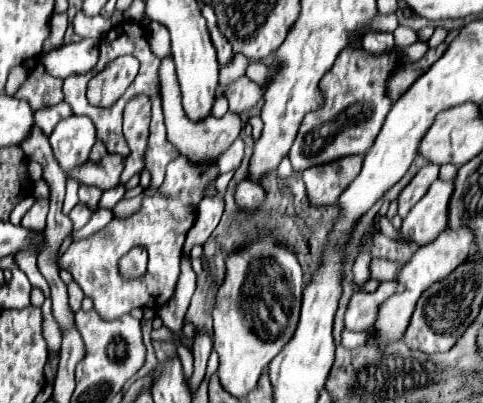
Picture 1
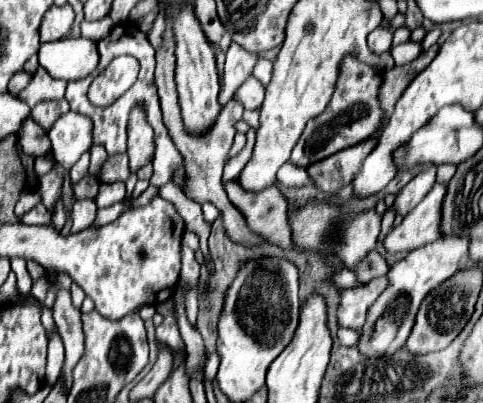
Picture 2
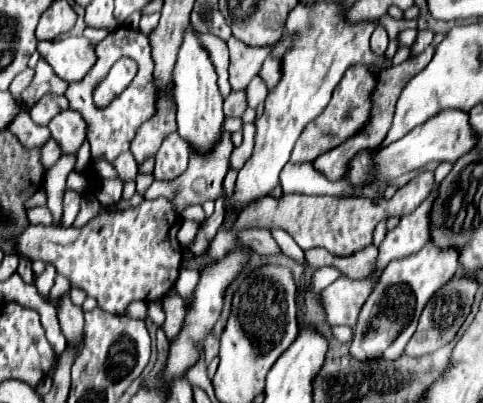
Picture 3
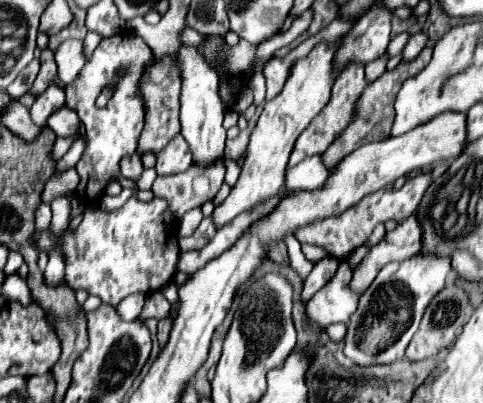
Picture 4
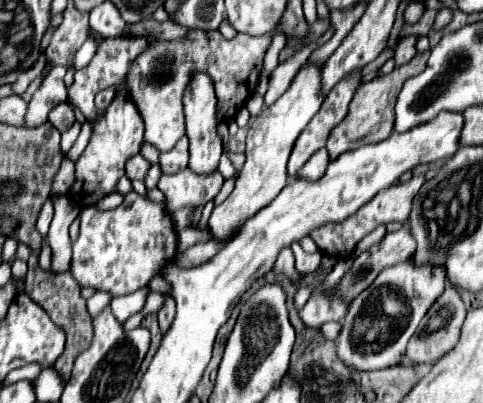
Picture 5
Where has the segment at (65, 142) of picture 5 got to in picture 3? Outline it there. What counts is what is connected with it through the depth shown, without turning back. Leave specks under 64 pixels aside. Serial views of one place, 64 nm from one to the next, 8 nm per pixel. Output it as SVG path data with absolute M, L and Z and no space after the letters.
M50 138L50 140L42 147L41 162L46 170L50 169L61 157L61 149L58 143Z

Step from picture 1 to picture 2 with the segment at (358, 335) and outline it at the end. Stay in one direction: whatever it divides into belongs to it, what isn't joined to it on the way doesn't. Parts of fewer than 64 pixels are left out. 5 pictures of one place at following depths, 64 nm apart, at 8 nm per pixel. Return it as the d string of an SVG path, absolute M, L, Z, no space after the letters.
M340 328L340 330L338 330L338 340L340 340L340 344L344 344L344 346L356 346L358 332L352 330L352 328Z

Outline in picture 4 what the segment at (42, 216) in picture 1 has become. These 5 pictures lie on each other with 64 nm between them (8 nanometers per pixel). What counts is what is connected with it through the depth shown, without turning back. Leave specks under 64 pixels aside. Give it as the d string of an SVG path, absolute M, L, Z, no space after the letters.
M40 204L40 208L36 210L36 230L44 232L50 226L50 218L52 218L52 210L50 204Z

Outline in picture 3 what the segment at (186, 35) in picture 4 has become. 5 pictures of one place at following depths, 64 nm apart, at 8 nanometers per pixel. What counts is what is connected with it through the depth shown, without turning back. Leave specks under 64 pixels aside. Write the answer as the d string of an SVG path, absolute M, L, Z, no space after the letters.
M196 32L199 38L200 44L208 51L211 62L215 67L218 76L218 86L220 93L225 99L231 92L231 86L229 84L229 51L225 41L217 36L206 33L200 34Z

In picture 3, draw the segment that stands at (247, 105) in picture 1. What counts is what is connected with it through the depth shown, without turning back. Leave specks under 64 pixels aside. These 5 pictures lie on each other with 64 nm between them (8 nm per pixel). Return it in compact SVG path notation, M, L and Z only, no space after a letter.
M254 76L252 82L246 87L248 106L256 109L260 104L264 103L268 89L264 80L260 76Z

